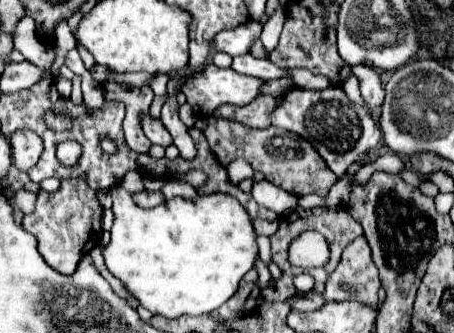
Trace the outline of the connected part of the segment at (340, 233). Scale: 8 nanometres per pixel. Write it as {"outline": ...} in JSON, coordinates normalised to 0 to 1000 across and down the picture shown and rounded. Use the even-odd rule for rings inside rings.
{"outline":[[[703,619],[703,625],[685,625],[685,631],[645,631],[645,637],[628,643],[628,649],[619,649],[615,661],[619,661],[615,691],[597,709],[597,775],[601,775],[601,787],[619,805],[623,823],[619,823],[615,841],[597,841],[597,847],[575,871],[575,883],[566,889],[566,907],[615,907],[615,901],[597,901],[597,865],[606,865],[606,877],[615,871],[615,877],[628,883],[628,889],[650,883],[645,835],[650,835],[654,823],[672,817],[672,811],[632,793],[632,757],[637,757],[637,733],[641,733],[641,727],[650,721],[650,709],[659,709],[663,697],[672,697],[672,691],[707,697],[707,703],[720,715],[720,733],[725,733],[729,745],[742,745],[742,793],[747,793],[747,781],[751,781],[751,757],[756,757],[786,709],[800,703],[795,673],[760,631],[760,619],[742,619],[742,631],[729,625],[729,619]]]}

